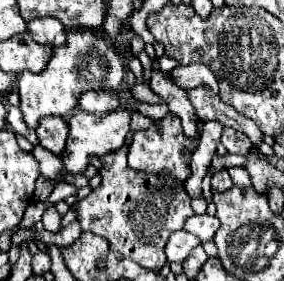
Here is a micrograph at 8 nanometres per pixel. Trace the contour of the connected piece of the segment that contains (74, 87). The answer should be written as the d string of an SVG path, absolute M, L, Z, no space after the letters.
M67 31L67 45L55 47L55 53L51 55L51 61L39 75L21 75L19 95L23 111L23 121L29 129L37 129L41 117L59 115L59 117L71 117L79 109L79 97L87 91L115 91L123 77L123 57L115 51L113 43L105 39L107 35L99 31L99 35L93 35L91 31Z

